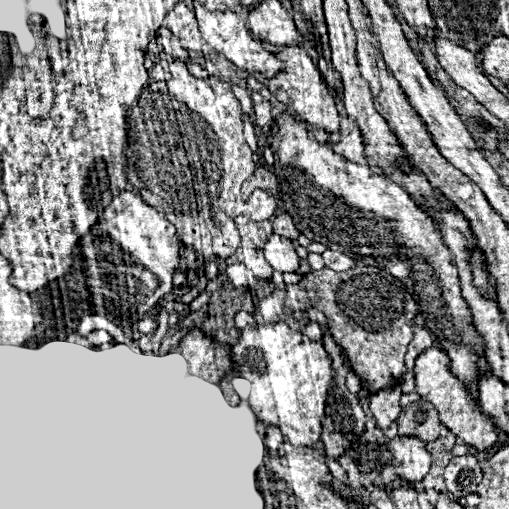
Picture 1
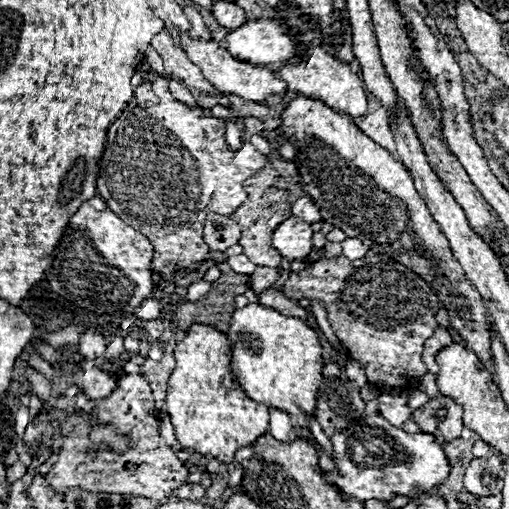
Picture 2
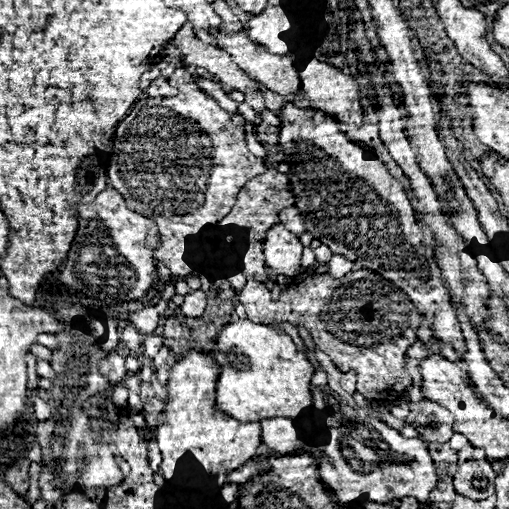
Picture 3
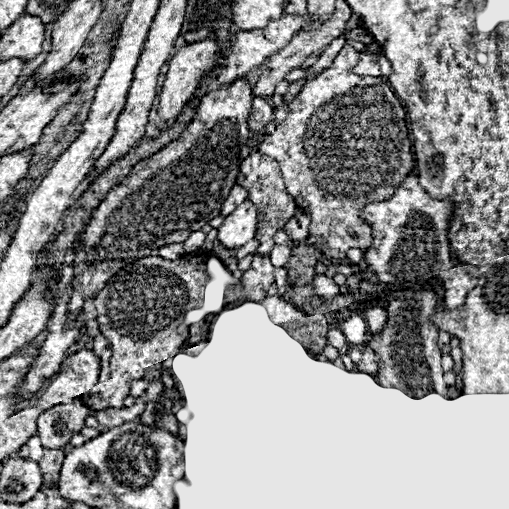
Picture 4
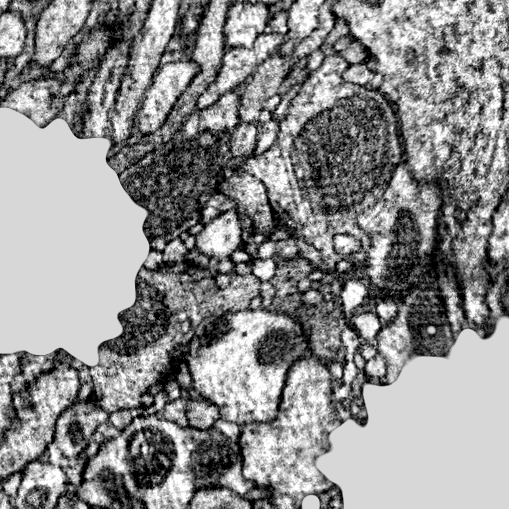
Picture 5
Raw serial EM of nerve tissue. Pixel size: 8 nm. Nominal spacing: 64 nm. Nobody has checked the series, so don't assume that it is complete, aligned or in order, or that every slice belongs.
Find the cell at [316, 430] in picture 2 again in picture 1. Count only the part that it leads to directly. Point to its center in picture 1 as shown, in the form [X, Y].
[337, 469]

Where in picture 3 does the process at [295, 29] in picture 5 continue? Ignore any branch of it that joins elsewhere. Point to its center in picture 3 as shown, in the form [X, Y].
[199, 12]

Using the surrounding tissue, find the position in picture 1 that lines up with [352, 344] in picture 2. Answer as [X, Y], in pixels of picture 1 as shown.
[351, 351]

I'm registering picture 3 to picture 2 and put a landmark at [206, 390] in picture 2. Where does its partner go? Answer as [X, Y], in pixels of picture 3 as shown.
[194, 416]

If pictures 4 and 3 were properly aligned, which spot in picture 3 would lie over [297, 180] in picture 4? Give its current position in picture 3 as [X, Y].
[218, 200]

